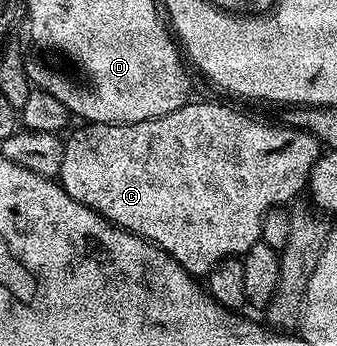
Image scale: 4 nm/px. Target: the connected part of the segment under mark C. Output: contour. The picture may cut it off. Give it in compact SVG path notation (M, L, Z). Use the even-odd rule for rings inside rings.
M207 100L201 101L200 104L195 103L189 102L185 106L181 106L181 110L173 110L173 114L165 114L161 118L153 118L136 124L84 123L79 126L83 128L77 129L75 133L72 131L66 137L61 158L61 170L57 179L69 194L69 198L77 198L77 202L89 206L94 212L99 212L118 228L125 228L134 236L140 236L141 239L165 250L190 276L203 278L222 260L242 257L243 253L249 250L249 246L260 243L263 215L271 208L290 205L292 203L290 200L302 188L304 191L308 187L311 168L319 161L321 155L321 145L306 130L290 126L274 128L273 125L262 124L261 121L254 120L253 117L246 116L245 113L238 112L237 109L230 108L227 104L210 104Z

